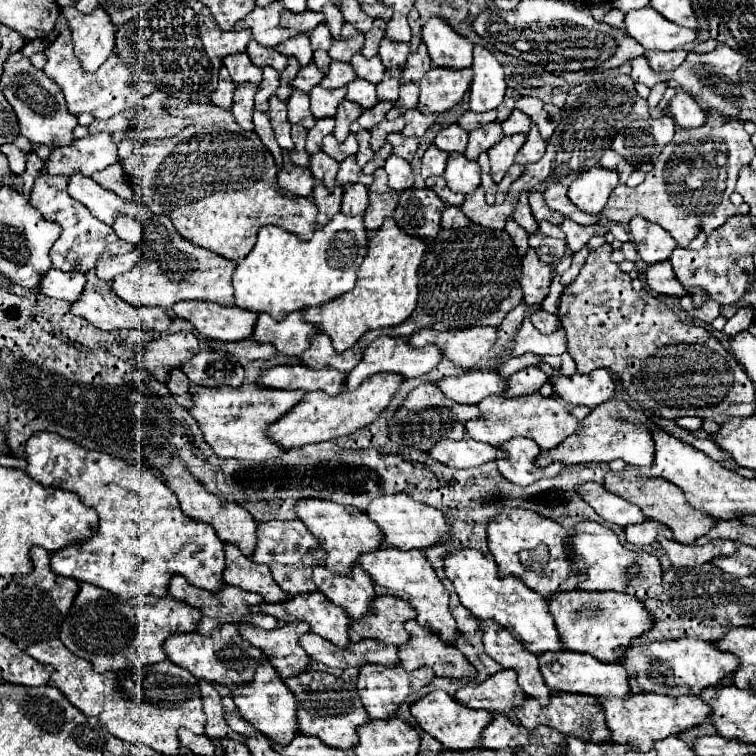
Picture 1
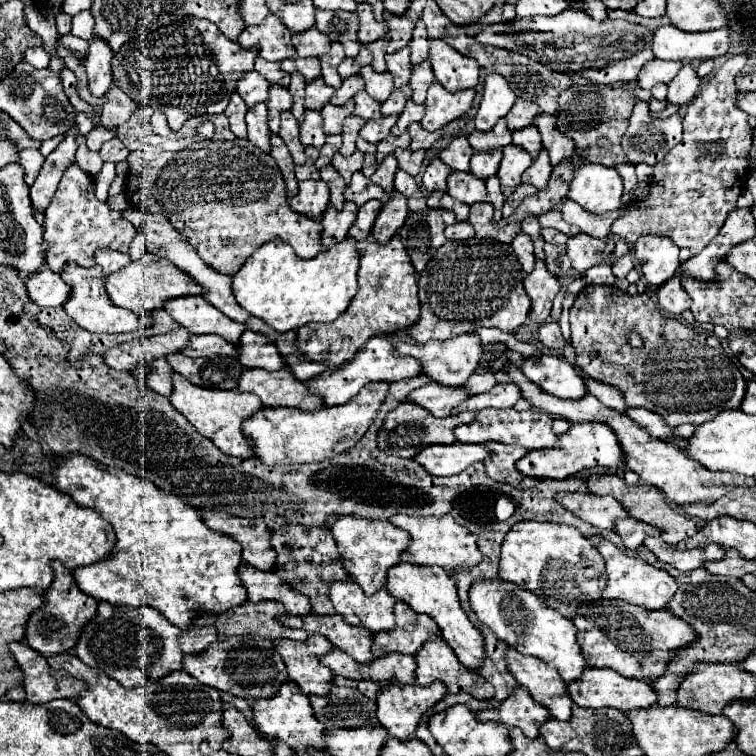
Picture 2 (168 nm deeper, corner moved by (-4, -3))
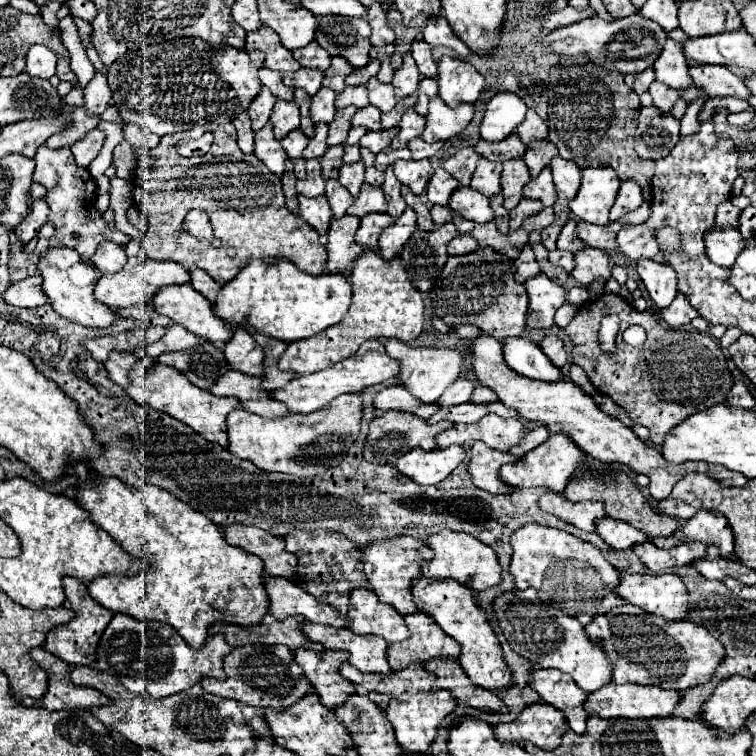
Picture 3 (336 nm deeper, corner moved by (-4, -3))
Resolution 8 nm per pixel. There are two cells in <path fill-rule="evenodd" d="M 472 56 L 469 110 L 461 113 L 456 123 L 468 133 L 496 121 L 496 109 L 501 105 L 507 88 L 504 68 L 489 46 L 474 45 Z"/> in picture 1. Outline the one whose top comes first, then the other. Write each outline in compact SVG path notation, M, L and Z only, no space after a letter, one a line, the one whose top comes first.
M489 46L473 47L472 82L469 87L469 109L473 112L496 110L506 93L504 68Z
M469 109L466 112L461 113L458 116L456 124L459 124L461 128L464 128L466 132L471 132L475 128L479 128L485 124L490 124L490 122L496 121L497 111L489 110L485 112L473 112Z

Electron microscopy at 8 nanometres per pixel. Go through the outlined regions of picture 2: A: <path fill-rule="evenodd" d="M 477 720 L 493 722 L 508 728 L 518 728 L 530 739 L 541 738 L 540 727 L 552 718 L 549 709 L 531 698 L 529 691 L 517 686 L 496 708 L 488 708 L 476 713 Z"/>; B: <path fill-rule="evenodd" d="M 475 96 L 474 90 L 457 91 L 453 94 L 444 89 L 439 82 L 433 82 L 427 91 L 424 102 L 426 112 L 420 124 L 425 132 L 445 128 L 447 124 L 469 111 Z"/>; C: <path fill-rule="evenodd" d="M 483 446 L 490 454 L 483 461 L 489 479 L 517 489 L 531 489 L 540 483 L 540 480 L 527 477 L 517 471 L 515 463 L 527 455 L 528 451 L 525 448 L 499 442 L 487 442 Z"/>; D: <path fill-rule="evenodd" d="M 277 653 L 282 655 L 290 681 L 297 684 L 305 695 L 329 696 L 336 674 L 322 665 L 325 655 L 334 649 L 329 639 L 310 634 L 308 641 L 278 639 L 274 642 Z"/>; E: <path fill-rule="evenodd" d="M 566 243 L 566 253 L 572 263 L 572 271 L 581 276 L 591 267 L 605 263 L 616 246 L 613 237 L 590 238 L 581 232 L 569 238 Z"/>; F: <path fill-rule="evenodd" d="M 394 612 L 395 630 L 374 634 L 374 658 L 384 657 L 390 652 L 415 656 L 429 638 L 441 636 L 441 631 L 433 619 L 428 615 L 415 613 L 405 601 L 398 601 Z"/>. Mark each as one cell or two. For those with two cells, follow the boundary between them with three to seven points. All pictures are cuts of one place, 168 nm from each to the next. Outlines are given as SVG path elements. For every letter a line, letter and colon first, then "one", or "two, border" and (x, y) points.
A: one
B: one
C: one
D: one
E: one
F: one

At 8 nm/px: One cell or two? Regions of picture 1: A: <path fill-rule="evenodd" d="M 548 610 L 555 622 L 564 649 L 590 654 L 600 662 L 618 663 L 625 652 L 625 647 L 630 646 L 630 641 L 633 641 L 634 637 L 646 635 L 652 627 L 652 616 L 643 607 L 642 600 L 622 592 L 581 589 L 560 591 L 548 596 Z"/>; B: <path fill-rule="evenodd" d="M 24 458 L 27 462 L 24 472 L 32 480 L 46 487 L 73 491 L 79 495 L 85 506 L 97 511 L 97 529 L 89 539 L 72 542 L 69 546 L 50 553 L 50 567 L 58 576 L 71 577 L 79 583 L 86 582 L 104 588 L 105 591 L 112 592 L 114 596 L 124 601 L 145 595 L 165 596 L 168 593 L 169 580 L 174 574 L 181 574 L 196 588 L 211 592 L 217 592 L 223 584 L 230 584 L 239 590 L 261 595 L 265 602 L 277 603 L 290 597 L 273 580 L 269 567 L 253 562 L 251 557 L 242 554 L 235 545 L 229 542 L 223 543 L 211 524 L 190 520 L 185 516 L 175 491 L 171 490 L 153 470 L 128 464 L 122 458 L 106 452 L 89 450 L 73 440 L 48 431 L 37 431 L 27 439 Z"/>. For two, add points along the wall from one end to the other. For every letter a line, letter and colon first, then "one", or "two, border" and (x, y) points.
A: one
B: two, border (224, 543), (223, 560), (225, 566), (221, 576), (224, 583)

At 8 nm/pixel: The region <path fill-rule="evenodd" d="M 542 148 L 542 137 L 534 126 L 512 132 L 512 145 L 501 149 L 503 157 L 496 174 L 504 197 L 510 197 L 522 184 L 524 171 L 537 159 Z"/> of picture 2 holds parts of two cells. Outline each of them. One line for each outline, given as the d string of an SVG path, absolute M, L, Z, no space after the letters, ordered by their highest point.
M534 126L512 132L512 144L527 151L533 160L537 159L543 148L542 137Z
M515 144L508 145L501 150L503 150L503 157L496 176L500 180L503 196L508 198L519 187L519 184L522 184L522 175L534 160L527 151Z

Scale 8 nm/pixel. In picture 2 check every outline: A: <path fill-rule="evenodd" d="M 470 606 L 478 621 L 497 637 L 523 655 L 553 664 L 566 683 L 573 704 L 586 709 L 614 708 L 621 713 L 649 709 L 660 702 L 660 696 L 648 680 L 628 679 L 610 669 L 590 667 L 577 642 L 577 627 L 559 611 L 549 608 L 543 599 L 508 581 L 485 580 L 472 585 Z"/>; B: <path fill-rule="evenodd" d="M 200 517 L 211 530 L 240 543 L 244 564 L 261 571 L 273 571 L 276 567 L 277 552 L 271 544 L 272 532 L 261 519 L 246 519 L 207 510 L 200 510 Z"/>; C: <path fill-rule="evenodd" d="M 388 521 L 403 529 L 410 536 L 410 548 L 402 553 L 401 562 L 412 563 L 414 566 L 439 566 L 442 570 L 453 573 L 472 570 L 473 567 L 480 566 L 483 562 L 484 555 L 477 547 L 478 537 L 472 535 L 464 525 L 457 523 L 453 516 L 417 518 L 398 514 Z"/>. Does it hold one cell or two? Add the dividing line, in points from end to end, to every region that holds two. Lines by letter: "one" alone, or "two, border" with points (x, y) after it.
A: two, border (590, 667), (582, 677), (568, 684)
B: one
C: one

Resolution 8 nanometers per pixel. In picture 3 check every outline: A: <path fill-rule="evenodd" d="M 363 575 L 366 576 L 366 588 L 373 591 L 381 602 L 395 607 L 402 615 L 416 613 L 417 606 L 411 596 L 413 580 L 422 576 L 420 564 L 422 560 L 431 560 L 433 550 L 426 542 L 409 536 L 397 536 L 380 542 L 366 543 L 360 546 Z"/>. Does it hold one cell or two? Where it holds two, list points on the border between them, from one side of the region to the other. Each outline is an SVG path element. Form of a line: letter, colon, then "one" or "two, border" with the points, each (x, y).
A: one

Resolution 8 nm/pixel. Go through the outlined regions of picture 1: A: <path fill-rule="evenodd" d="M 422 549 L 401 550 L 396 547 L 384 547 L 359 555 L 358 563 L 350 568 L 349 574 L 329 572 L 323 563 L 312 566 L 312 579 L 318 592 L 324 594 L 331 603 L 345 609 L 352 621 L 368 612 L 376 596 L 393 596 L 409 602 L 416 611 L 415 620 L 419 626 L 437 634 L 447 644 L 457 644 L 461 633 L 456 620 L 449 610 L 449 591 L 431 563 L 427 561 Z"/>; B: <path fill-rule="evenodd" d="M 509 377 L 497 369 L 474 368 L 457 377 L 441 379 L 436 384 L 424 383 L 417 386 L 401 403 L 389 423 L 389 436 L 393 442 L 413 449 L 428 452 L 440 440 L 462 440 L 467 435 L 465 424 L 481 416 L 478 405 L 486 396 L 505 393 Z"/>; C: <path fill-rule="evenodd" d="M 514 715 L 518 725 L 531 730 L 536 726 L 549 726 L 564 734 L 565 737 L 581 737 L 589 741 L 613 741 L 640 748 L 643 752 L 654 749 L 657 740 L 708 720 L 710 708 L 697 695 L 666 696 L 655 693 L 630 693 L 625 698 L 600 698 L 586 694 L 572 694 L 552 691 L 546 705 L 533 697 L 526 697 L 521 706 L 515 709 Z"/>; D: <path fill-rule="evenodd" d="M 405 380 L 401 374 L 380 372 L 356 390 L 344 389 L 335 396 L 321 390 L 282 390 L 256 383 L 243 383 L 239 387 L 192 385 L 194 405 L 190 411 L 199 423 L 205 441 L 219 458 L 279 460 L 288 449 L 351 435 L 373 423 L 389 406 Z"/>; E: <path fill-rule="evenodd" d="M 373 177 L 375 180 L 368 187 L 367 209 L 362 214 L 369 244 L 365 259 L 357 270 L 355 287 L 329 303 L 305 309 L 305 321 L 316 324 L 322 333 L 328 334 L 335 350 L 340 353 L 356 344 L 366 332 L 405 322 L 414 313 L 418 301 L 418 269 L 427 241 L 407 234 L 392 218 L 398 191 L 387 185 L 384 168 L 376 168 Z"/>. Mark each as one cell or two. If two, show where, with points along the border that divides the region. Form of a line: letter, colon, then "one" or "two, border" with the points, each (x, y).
A: two, border (359, 563), (372, 582), (376, 595)
B: two, border (436, 383), (442, 392), (452, 400), (477, 405)
C: two, border (599, 699), (598, 702), (604, 716), (605, 726), (612, 740)
D: two, border (307, 392), (294, 407), (277, 419), (266, 430), (266, 433), (273, 440), (287, 449)
E: two, border (391, 217), (387, 217), (376, 229), (368, 231)

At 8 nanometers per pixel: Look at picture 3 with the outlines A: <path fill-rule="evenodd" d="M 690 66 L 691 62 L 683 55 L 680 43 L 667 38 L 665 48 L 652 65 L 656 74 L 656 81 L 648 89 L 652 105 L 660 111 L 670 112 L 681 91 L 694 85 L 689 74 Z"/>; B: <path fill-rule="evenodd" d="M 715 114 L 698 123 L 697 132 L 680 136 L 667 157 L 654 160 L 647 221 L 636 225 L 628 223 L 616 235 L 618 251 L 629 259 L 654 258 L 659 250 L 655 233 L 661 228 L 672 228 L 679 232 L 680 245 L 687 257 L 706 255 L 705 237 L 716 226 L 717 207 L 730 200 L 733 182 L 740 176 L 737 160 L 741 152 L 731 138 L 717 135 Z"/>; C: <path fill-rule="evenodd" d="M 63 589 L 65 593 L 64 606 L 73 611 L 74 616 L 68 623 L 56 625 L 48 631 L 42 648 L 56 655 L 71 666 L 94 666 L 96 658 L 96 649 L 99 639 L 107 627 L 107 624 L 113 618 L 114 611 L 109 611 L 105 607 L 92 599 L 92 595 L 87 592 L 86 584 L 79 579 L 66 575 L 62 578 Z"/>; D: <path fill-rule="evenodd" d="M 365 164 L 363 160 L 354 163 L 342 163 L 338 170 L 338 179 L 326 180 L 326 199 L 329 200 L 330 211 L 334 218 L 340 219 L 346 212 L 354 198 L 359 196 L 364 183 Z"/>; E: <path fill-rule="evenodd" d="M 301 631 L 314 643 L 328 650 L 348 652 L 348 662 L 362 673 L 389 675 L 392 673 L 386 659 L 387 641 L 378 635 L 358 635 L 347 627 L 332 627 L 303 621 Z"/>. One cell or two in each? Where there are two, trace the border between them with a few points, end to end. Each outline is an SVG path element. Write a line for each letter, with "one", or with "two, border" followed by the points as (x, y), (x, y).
A: two, border (656, 80), (674, 88), (679, 94)
B: one
C: one
D: two, border (338, 179), (345, 189), (353, 198)
E: one

